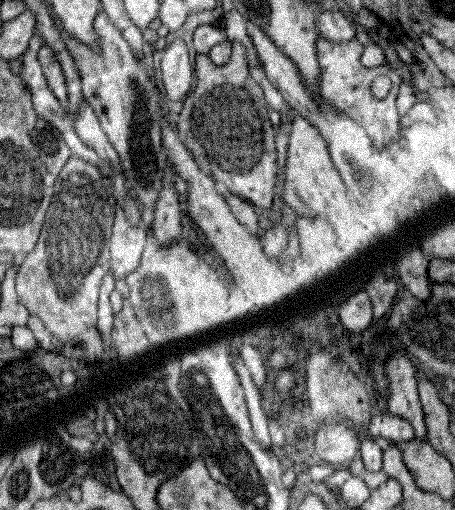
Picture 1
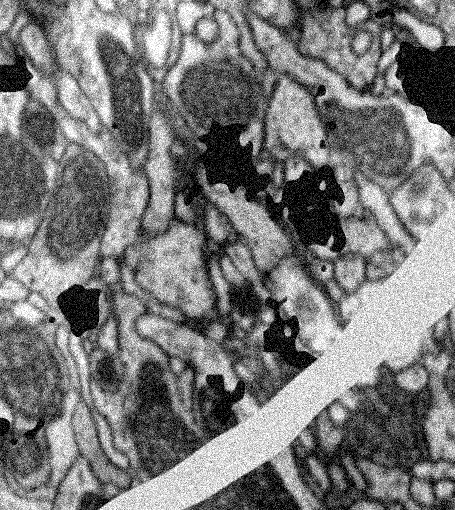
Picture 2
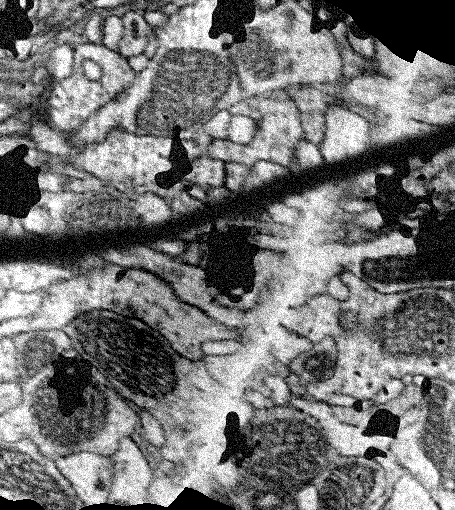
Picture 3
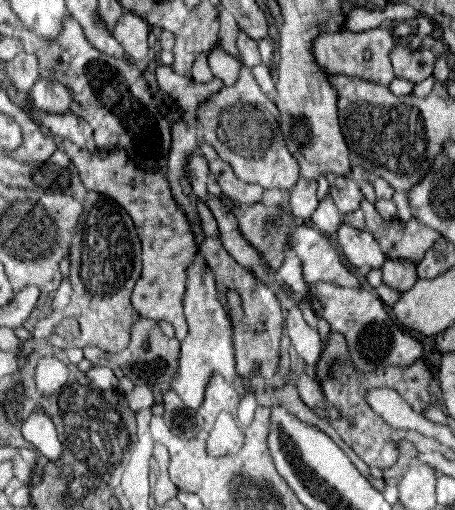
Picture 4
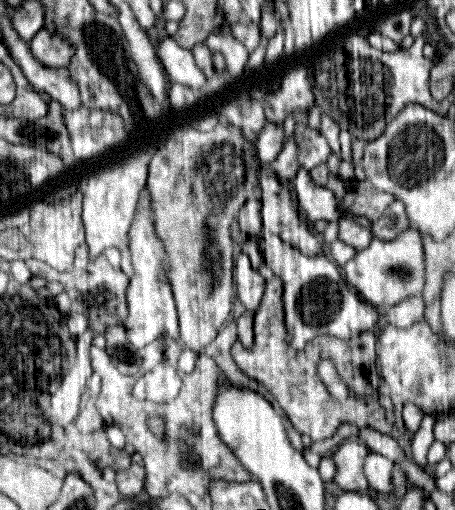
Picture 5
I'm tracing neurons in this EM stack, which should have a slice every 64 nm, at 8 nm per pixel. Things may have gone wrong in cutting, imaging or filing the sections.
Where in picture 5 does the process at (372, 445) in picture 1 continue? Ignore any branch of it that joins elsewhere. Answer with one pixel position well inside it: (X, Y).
(413, 416)

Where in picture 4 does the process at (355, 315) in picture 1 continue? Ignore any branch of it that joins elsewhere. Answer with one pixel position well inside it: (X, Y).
(454, 339)

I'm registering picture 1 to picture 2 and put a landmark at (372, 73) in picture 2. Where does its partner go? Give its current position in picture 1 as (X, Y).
(392, 126)

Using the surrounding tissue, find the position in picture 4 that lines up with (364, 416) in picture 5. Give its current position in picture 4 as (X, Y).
(429, 440)

